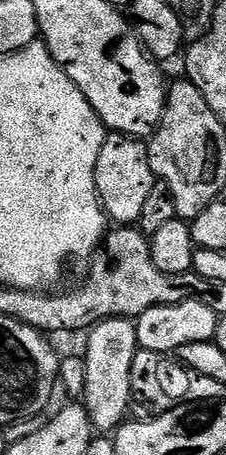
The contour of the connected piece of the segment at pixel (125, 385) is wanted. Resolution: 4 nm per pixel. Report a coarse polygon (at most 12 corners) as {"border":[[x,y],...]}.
{"border":[[127,317],[90,328],[83,359],[92,428],[128,418],[139,347]]}

